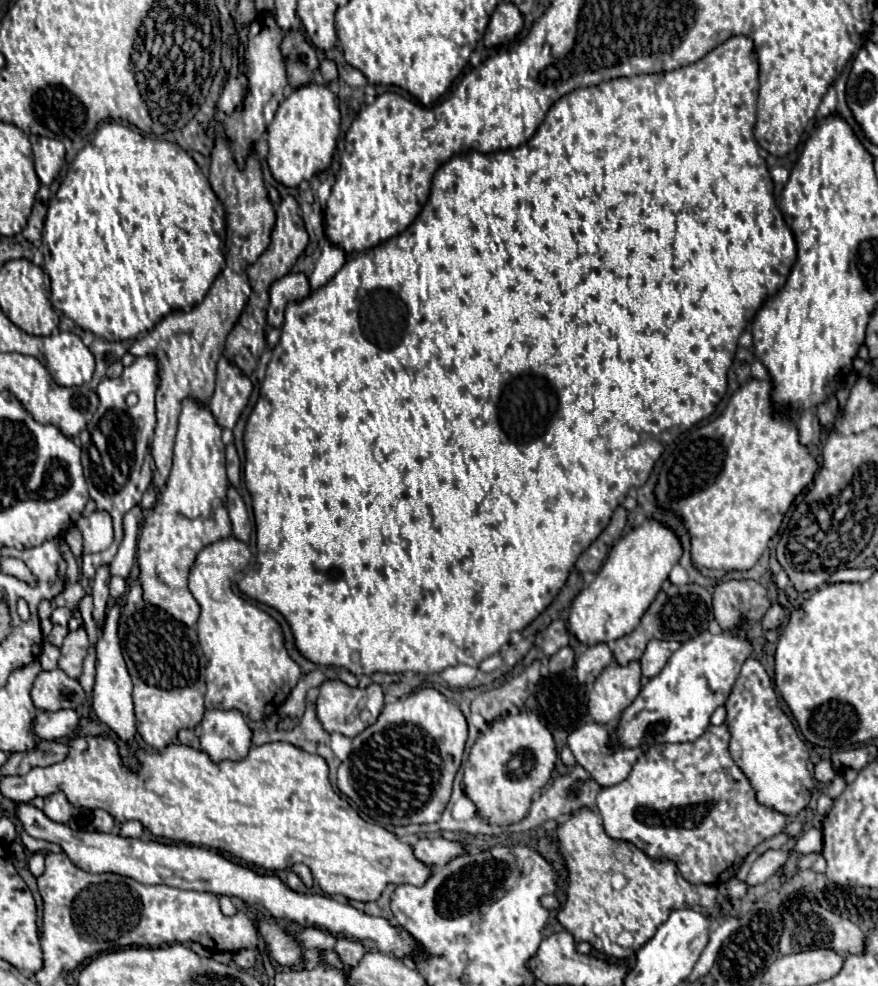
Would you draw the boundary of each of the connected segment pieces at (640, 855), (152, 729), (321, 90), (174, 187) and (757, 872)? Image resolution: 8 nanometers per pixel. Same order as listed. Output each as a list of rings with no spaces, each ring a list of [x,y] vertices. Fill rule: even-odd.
[[[582,808],[572,814],[572,818],[558,826],[560,852],[568,864],[568,900],[564,908],[558,912],[560,924],[574,936],[574,942],[590,942],[594,950],[624,960],[634,956],[634,952],[644,946],[658,930],[664,920],[668,920],[670,912],[676,908],[692,908],[696,912],[716,912],[718,888],[706,884],[690,884],[686,882],[674,862],[650,860],[642,850],[638,850],[630,842],[612,840],[604,828],[602,820]],[[614,872],[622,872],[628,884],[622,890],[614,890],[610,884],[610,876]],[[626,930],[634,936],[634,944],[630,948],[622,948],[616,942],[616,936]]]
[[[134,582],[126,594],[126,604],[122,608],[120,616],[120,628],[118,628],[122,654],[128,664],[128,672],[134,682],[134,714],[136,714],[136,730],[142,736],[142,740],[152,746],[154,750],[162,750],[168,742],[176,740],[176,734],[180,728],[194,728],[200,724],[204,716],[204,670],[206,670],[206,658],[202,654],[202,648],[196,638],[196,630],[174,620],[164,610],[146,604],[142,600],[142,588],[140,582]]]
[[[312,82],[304,88],[296,88],[296,92],[286,96],[278,106],[268,126],[268,166],[274,178],[284,186],[298,186],[302,180],[310,180],[320,170],[326,170],[332,162],[338,134],[340,110],[330,86]]]
[[[104,122],[98,128],[96,138],[76,154],[60,190],[56,192],[56,200],[50,202],[42,240],[49,250],[50,259],[45,259],[43,270],[50,279],[52,306],[74,320],[80,328],[90,330],[104,340],[130,340],[154,328],[164,316],[168,316],[168,312],[174,312],[176,308],[192,308],[192,304],[198,304],[204,298],[204,292],[208,292],[212,280],[220,274],[220,268],[224,268],[224,206],[212,192],[212,186],[208,178],[200,172],[198,164],[194,168],[192,156],[184,152],[178,144],[144,138],[122,124]]]
[[[766,850],[764,854],[760,854],[756,858],[756,862],[750,868],[750,874],[746,878],[748,886],[756,886],[756,884],[764,884],[772,874],[776,874],[788,860],[790,852],[788,850]]]

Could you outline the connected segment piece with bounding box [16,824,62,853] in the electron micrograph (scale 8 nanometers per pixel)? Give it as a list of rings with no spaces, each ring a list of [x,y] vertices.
[[[16,824],[16,828],[18,828],[18,832],[20,832],[20,836],[22,836],[22,842],[24,842],[24,846],[30,850],[30,852],[42,852],[42,850],[46,850],[46,852],[60,853],[62,849],[59,845],[44,842],[44,840],[36,840],[36,838],[32,838],[32,836],[28,836],[24,830],[22,830],[22,826],[20,824]]]

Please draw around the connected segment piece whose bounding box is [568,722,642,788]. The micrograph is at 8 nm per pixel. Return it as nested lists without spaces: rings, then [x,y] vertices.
[[[588,722],[588,724],[580,726],[578,730],[570,732],[570,734],[568,734],[568,746],[570,746],[570,750],[572,750],[574,758],[576,758],[576,762],[578,762],[584,770],[588,770],[588,774],[590,774],[602,788],[614,786],[614,784],[622,782],[622,780],[626,780],[628,774],[630,774],[630,770],[632,770],[632,766],[634,766],[634,762],[636,762],[636,760],[640,758],[640,754],[642,754],[640,748],[632,748],[632,750],[626,750],[626,748],[616,748],[616,750],[612,750],[612,748],[608,748],[608,728],[602,726],[602,724],[596,724],[596,722]]]

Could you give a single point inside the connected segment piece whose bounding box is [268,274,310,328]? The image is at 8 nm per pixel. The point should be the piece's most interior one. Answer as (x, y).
(292, 287)

